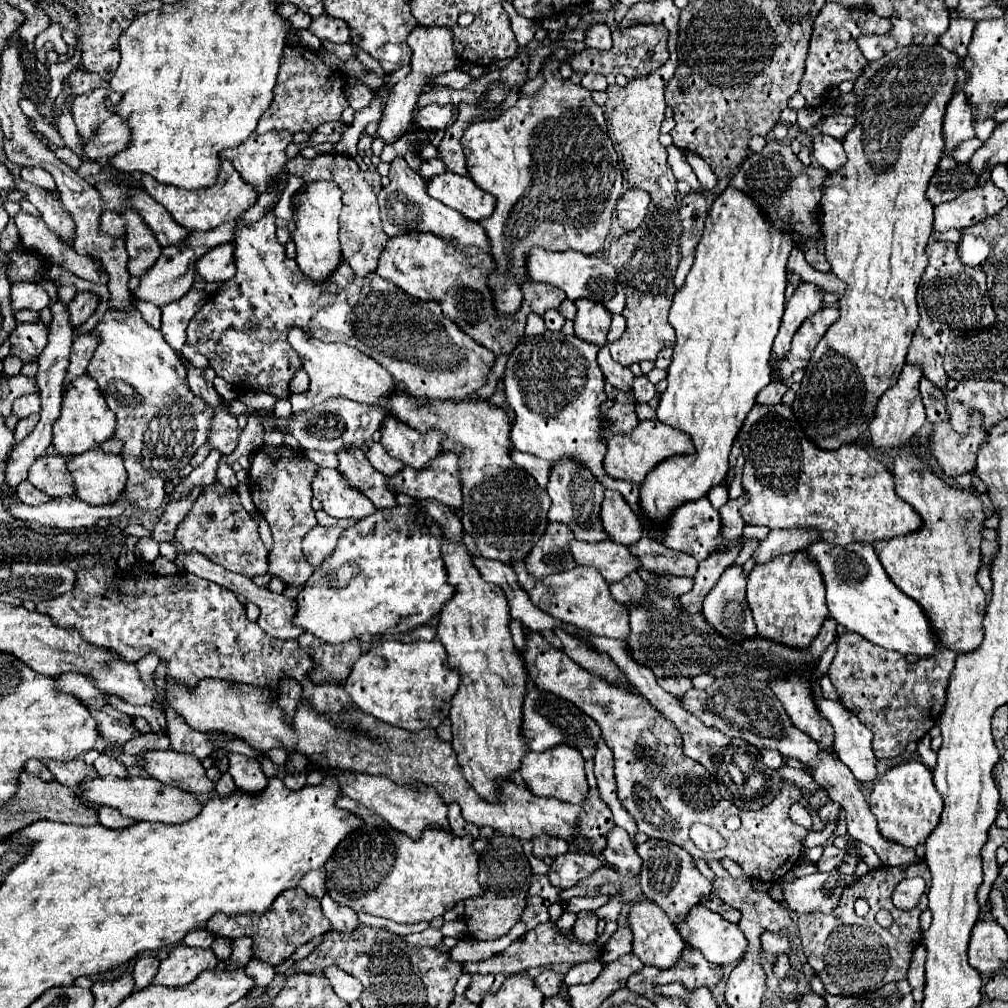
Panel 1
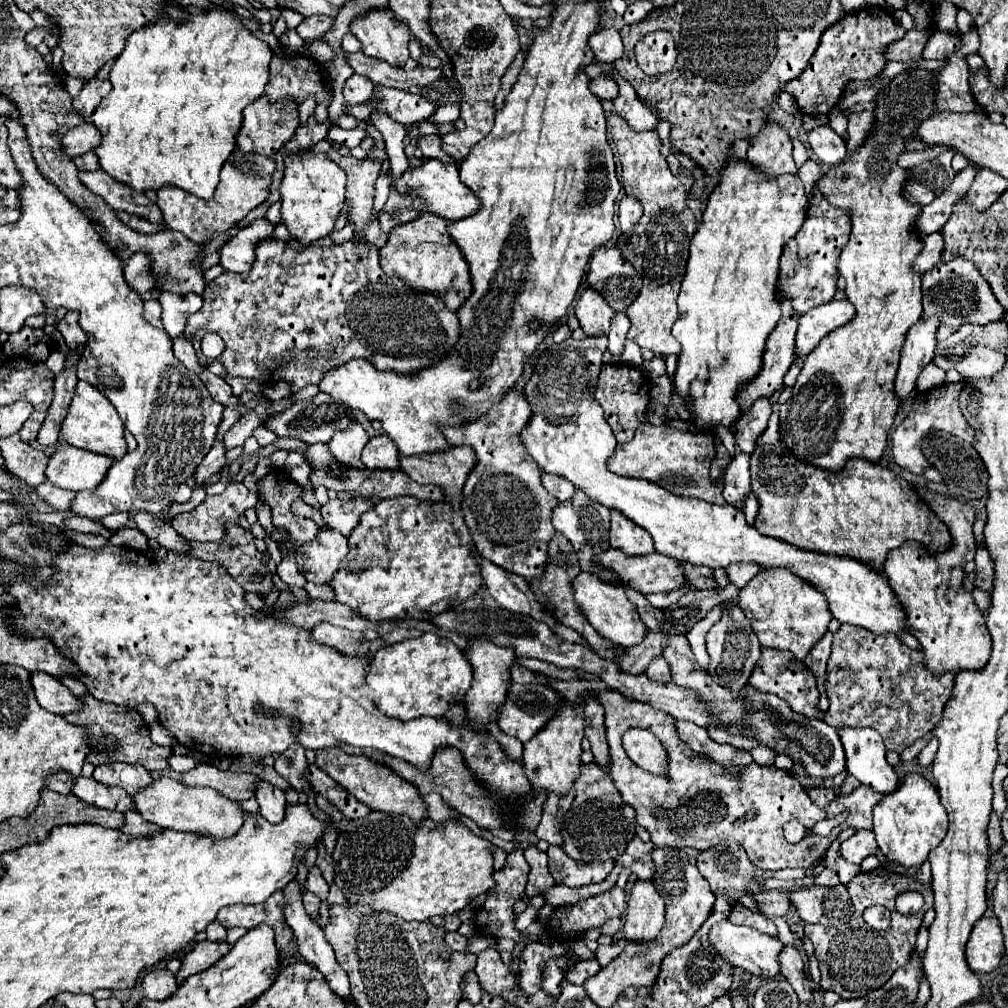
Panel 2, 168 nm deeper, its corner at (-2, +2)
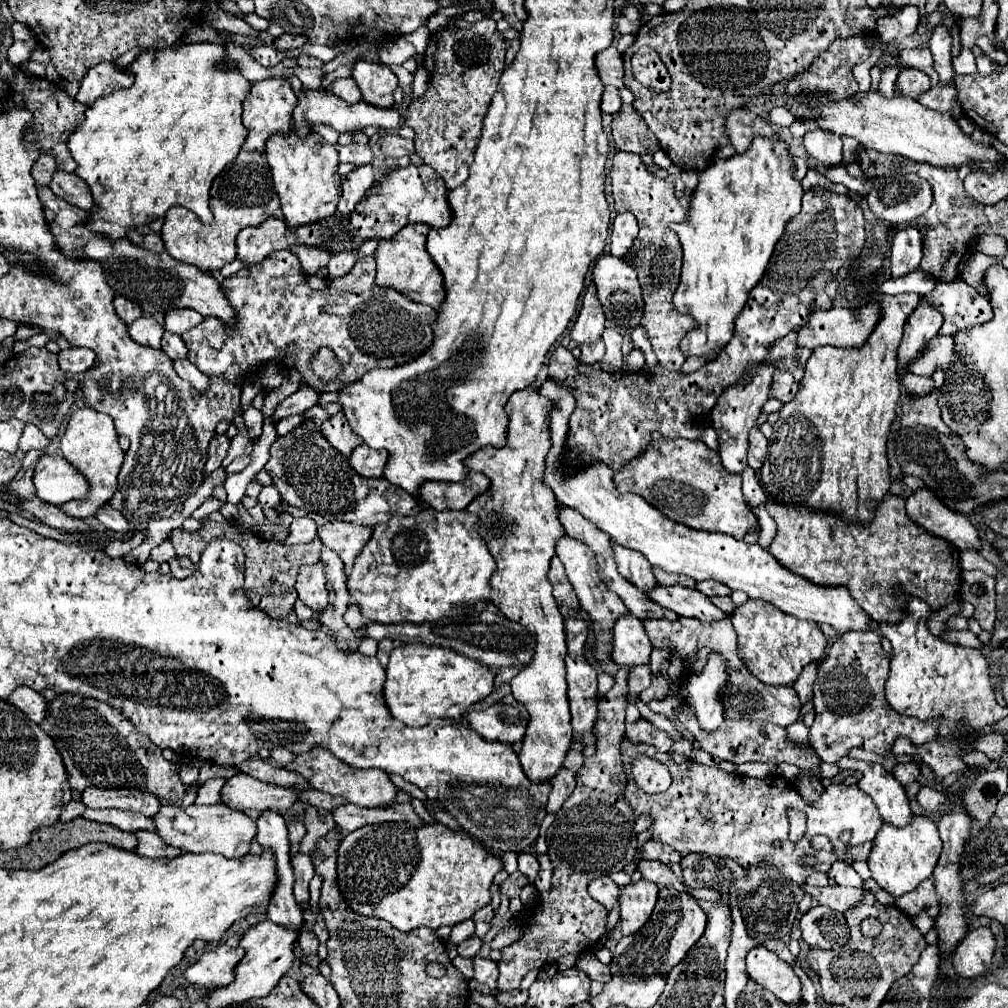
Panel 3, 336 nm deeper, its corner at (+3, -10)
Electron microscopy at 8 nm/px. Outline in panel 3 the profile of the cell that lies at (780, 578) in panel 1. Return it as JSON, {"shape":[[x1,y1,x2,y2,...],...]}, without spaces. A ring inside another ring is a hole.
{"shape":[[746,601,730,617,738,633,738,657,746,663,748,671,754,673,762,683,768,685,790,685,798,679,800,671,824,657,826,637,816,623,794,619,794,615,782,615,776,607,758,601]]}

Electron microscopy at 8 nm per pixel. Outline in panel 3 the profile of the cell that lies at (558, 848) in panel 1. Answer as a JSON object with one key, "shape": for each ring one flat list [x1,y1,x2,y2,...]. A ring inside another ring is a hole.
{"shape":[[562,767,562,769,558,769,558,775,554,775,550,779,550,783,552,783,552,793,550,793,550,799,548,799,548,807,546,809,548,809,548,813,556,813,558,807,574,791,574,787,576,787,576,775,570,769]]}

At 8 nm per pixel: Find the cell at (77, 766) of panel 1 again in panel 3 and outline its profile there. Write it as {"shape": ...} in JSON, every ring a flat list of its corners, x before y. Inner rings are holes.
{"shape":[[86,809,84,817,98,823,114,825,122,831,136,833,136,831,154,831,154,821,146,815,138,815,132,811,120,811,120,809]]}

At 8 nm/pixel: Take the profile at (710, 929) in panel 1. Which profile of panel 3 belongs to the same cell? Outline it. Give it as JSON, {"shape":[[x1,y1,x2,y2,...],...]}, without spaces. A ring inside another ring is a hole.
{"shape":[[758,945,746,957,748,975,760,985,772,991,780,1001,790,1007,798,1007,802,1001,802,983,792,965,782,961,774,951]]}

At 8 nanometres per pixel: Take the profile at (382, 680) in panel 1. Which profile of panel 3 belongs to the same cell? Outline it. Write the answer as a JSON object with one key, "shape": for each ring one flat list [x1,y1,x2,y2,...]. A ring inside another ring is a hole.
{"shape":[[426,643,400,645,390,653,384,697,390,713,400,723,422,727,432,719,460,719,470,705,484,701,494,691,494,677,496,673,490,667,452,649]]}

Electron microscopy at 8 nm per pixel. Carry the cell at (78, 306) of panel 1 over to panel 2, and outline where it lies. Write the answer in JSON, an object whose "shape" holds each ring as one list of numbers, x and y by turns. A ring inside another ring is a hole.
{"shape":[[67,311,67,315,57,323,57,329,61,331,63,339,67,341,67,345,71,349,85,345,85,341,87,341,85,331,79,327,79,313,77,311]]}

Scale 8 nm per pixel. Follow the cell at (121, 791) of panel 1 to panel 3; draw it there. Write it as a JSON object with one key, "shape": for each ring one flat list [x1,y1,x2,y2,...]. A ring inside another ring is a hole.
{"shape":[[164,803,154,817,156,833,186,853,220,853,228,859,238,859,250,853,250,843,256,839,256,821,242,811,234,811,224,803,218,805,190,805,188,811,180,805]]}

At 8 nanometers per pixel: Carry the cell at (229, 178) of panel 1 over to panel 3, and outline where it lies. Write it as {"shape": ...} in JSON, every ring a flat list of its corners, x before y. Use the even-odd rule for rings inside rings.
{"shape":[[240,151,238,157,224,167,224,171,214,179,210,191,210,209,214,213,214,223,204,225,192,211,184,207,172,207,166,213,162,239,166,251,184,263,196,265,202,271,218,271,226,263,236,259,236,235,244,227,256,227,280,207,278,195,274,191,270,167,260,151]]}

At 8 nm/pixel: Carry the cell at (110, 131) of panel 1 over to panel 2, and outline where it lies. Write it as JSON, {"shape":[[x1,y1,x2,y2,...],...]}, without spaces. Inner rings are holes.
{"shape":[[83,121,81,125,69,129,63,137,63,149,71,157,95,151,101,143,103,143,103,133,91,121]]}

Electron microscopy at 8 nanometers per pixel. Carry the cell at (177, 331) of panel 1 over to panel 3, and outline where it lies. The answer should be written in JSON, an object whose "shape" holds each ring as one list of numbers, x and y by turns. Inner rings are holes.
{"shape":[[174,309,166,315,166,331,174,331,176,335,182,335,190,327,196,327,202,323,202,315,194,309]]}

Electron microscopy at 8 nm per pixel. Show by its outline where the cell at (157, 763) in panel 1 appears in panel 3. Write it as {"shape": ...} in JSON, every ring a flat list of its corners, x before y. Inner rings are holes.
{"shape":[[238,773,228,779,222,789,222,803,232,809,272,809,272,811,288,811,300,797,300,791,294,787,280,787,262,783,250,775]]}

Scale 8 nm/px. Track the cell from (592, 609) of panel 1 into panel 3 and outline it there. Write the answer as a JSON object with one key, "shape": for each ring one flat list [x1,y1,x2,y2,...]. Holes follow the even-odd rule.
{"shape":[[624,615,614,623,614,661,622,667,648,665,652,643,640,619]]}

